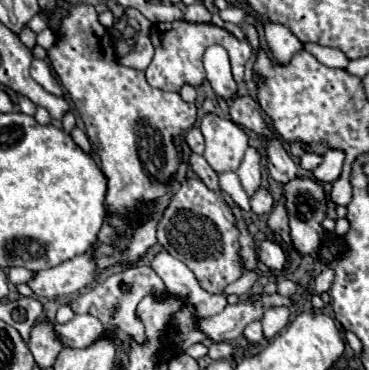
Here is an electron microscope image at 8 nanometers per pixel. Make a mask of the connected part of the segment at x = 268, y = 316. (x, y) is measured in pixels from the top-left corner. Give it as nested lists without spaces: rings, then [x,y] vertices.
[[[270,307],[268,311],[264,311],[264,315],[262,315],[264,337],[272,339],[274,335],[278,335],[286,327],[288,317],[290,317],[288,307]]]

